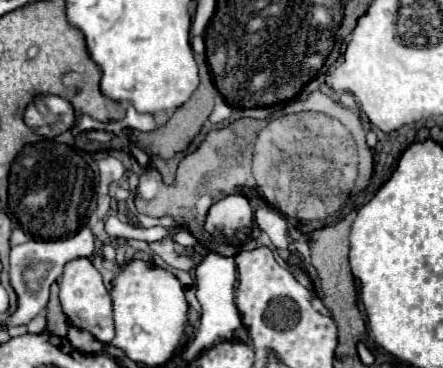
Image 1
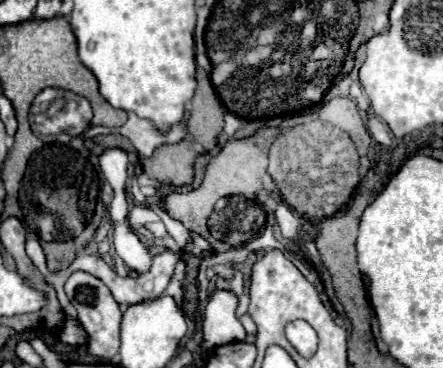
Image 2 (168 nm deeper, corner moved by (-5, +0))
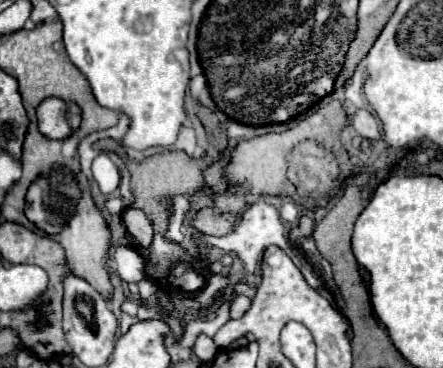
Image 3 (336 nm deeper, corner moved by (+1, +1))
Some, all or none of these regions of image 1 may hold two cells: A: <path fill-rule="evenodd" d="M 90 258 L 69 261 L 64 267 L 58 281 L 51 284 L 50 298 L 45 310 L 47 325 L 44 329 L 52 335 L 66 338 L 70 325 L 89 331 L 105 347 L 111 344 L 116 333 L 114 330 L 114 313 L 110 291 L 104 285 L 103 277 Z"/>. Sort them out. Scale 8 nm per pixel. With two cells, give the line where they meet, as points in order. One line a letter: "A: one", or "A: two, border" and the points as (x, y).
A: two, border (58, 281), (60, 307), (70, 324)

